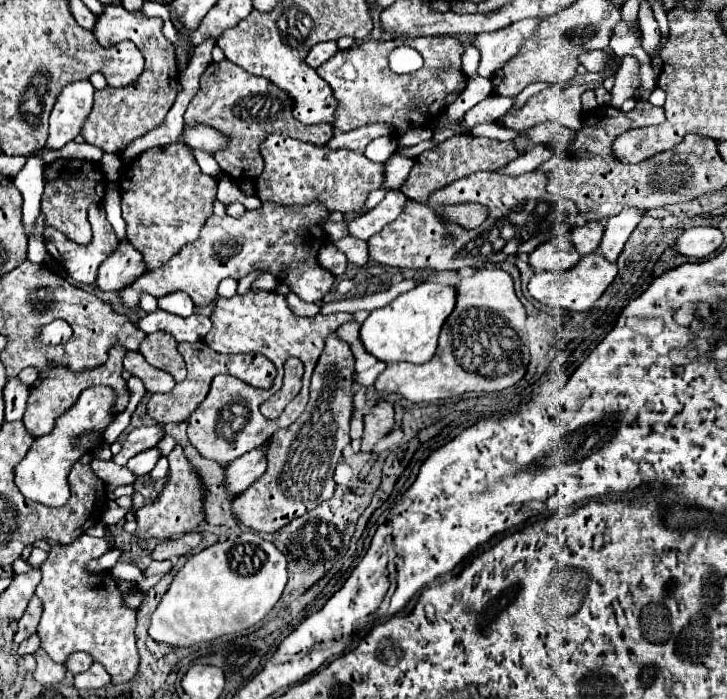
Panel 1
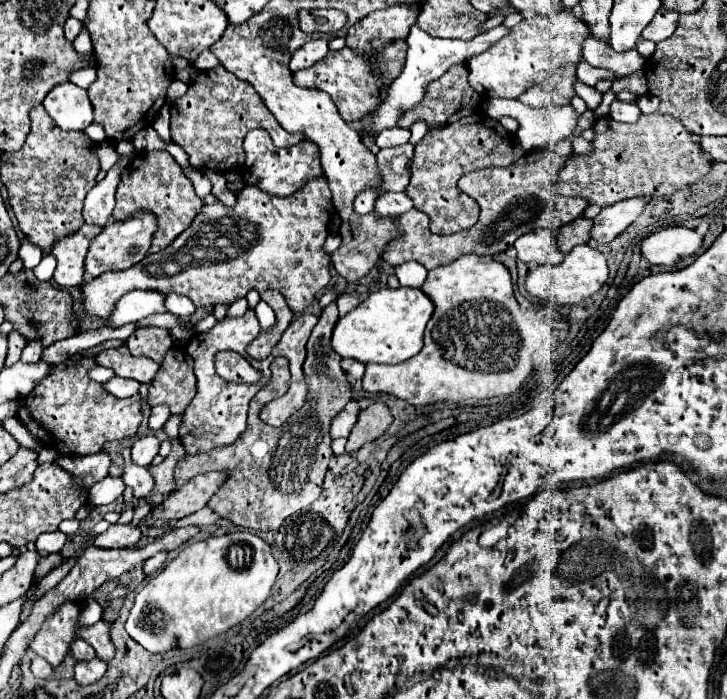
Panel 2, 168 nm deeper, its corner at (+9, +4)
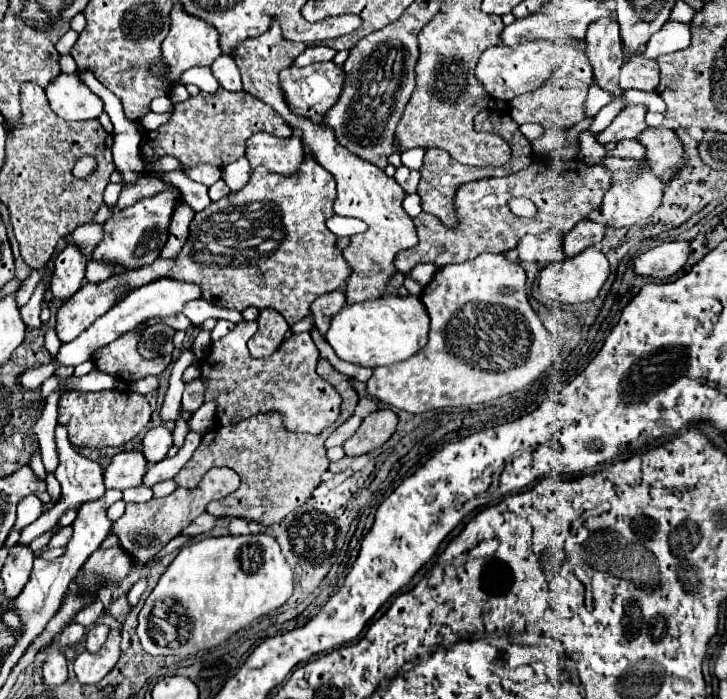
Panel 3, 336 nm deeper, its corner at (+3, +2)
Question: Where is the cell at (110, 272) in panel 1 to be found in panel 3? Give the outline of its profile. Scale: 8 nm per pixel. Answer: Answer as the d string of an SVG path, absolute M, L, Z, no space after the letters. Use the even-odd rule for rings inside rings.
M170 187L154 197L140 199L126 209L116 209L114 215L104 223L104 239L96 247L92 259L122 263L128 269L138 269L138 267L154 263L158 259L162 247L166 245L168 225L170 225L174 207L176 207L174 203L178 203L180 199L182 199L182 193L176 187ZM138 247L142 247L140 253L136 253Z

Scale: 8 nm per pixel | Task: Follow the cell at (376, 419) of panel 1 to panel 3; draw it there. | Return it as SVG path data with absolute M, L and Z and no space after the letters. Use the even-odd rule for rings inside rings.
M380 409L364 417L358 431L342 445L348 457L358 457L382 447L396 431L398 415L390 409Z

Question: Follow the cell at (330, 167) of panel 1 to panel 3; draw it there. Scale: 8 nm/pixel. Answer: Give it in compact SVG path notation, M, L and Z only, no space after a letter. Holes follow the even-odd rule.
M256 133L246 143L246 159L252 167L264 165L270 171L292 175L302 159L304 159L304 145L300 137L280 139L270 133Z

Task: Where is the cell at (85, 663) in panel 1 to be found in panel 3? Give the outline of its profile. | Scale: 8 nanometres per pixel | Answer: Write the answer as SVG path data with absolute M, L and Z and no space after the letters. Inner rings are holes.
M104 623L92 625L92 627L88 629L88 633L86 633L86 649L88 649L90 653L98 653L98 651L102 649L106 637L108 637L108 631L110 631L110 627L104 625Z

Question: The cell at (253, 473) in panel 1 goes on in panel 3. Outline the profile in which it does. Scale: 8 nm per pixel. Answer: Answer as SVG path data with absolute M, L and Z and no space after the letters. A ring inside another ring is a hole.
M228 467L210 469L200 485L196 489L182 489L178 487L172 495L162 499L150 499L146 503L128 503L124 515L112 523L110 533L118 537L118 545L124 551L132 551L132 555L158 555L158 551L164 547L166 539L170 541L178 533L182 533L184 527L188 527L198 515L206 511L206 505L214 499L222 499L238 489L240 477L236 471L230 471Z

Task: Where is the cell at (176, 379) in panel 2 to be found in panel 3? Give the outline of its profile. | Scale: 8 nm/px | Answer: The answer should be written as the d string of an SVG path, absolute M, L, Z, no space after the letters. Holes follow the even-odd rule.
M196 379L186 385L184 397L182 397L182 407L184 407L184 411L194 413L202 403L204 403L204 383L200 379Z

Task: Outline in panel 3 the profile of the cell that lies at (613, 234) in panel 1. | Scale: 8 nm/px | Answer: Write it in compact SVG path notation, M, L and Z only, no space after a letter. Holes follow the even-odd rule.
M608 155L604 159L604 167L612 175L612 185L606 191L604 201L602 201L602 207L600 207L606 225L610 225L614 229L630 227L630 225L634 225L634 223L650 217L658 209L658 205L662 203L664 181L658 179L644 161L620 159L620 157L610 157Z

